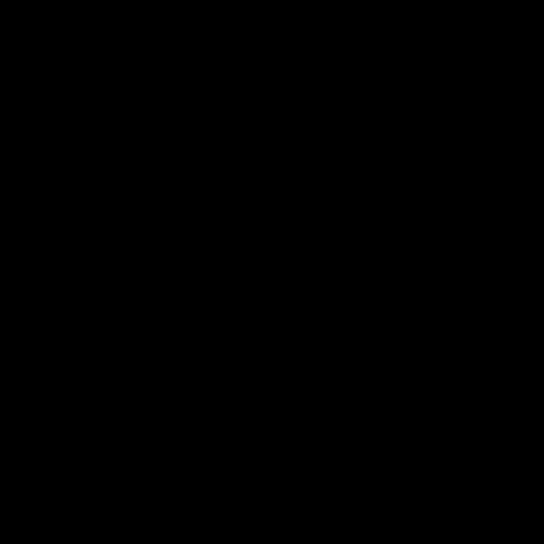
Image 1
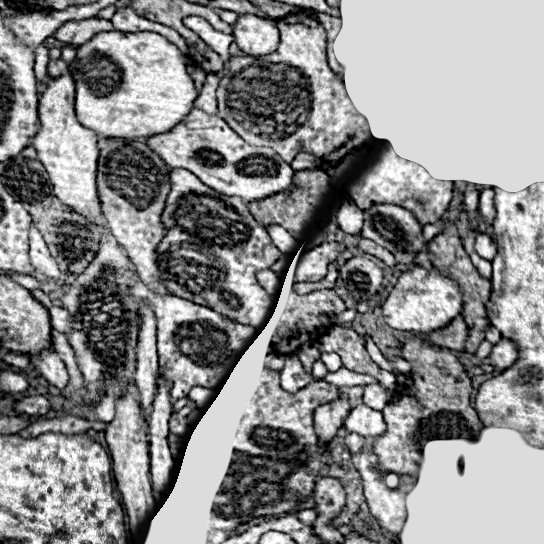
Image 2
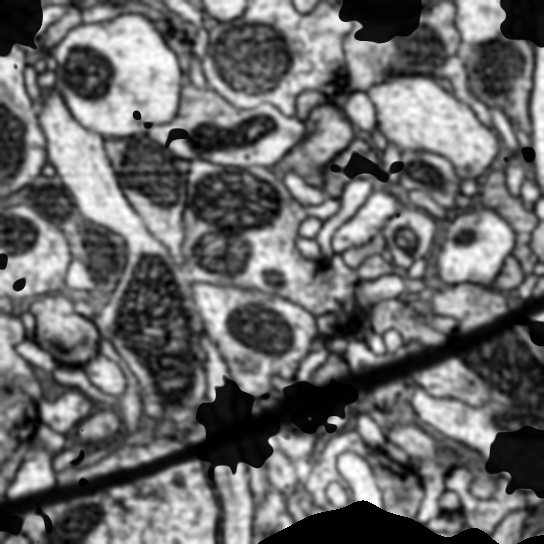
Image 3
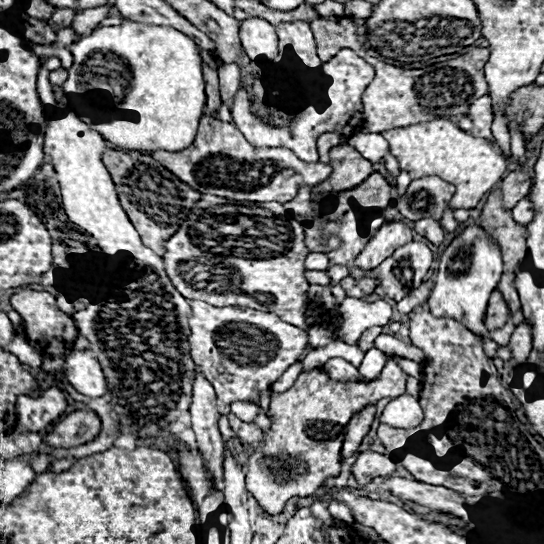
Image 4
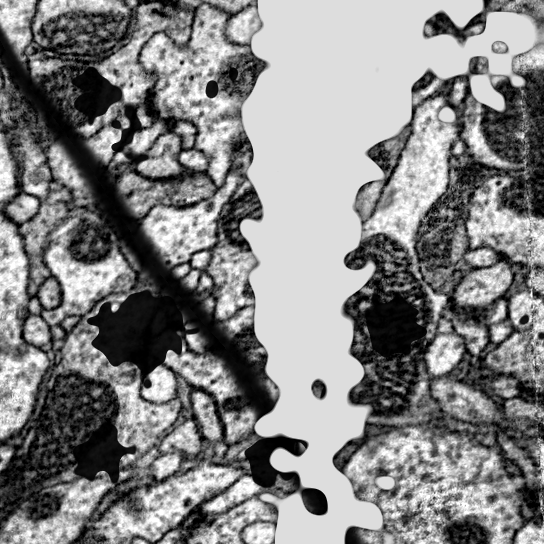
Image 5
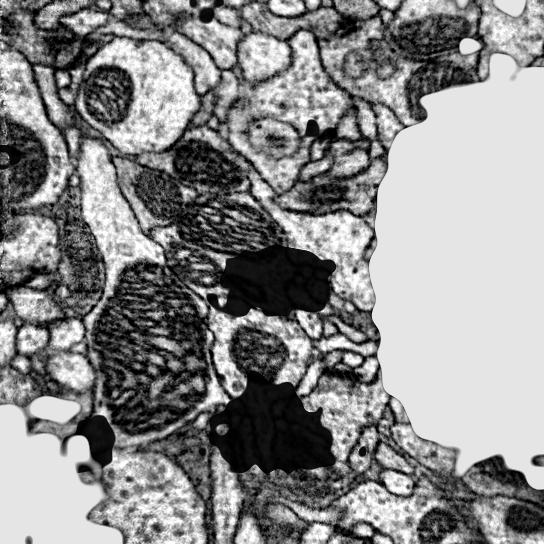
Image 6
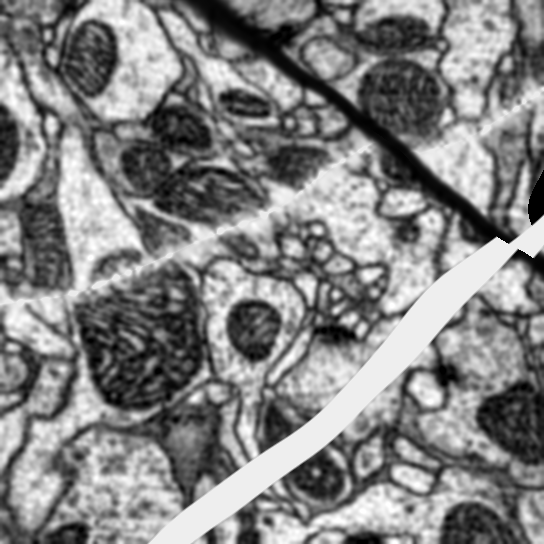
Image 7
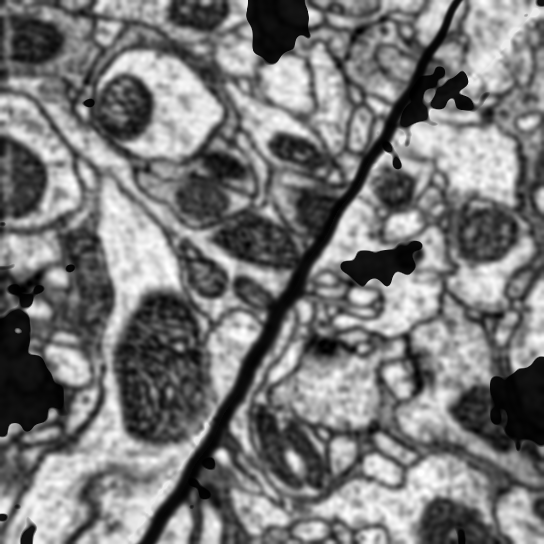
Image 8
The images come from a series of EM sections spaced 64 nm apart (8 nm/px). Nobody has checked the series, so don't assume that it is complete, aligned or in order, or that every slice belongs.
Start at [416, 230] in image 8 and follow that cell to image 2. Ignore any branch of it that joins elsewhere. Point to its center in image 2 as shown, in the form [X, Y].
[311, 268]

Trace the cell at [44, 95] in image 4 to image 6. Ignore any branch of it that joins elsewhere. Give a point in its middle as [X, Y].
[72, 136]

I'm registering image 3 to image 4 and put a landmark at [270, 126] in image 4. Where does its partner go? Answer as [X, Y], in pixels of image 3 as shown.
[249, 87]

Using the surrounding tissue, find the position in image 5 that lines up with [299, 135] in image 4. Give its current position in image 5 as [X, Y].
[216, 118]

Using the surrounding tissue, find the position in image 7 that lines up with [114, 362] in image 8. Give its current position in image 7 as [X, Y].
[84, 324]

